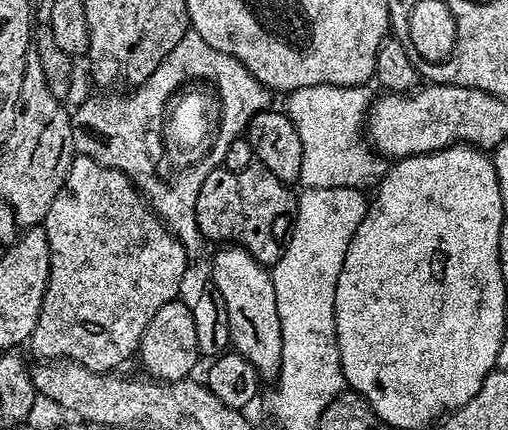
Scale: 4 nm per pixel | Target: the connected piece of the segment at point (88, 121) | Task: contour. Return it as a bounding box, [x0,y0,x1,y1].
[70,30,271,258]

